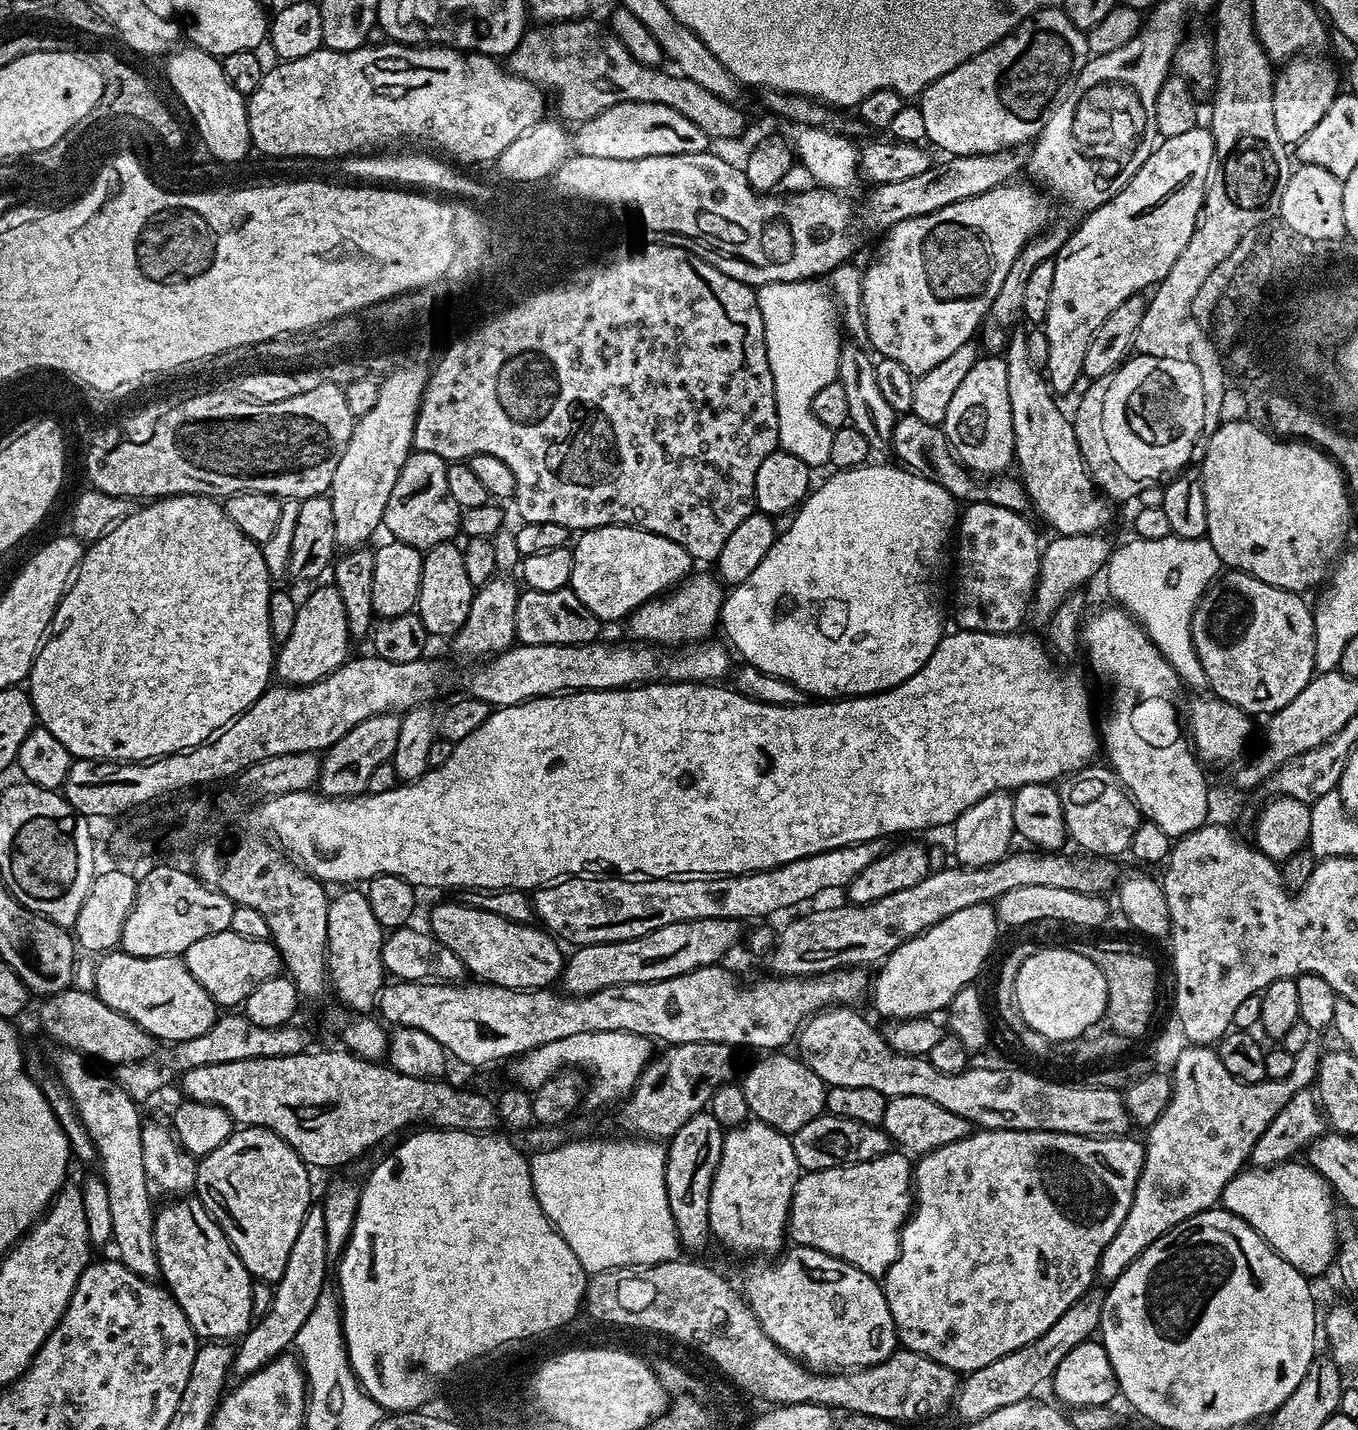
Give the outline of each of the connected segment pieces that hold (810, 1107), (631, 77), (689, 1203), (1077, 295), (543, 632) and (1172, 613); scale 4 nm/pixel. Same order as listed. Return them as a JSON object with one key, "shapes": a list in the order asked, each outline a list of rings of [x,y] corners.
{"shapes":[[[[764,1054],[757,1064],[748,1068],[742,1079],[746,1094],[746,1106],[755,1119],[766,1126],[785,1134],[793,1134],[812,1119],[818,1118],[824,1111],[824,1093],[826,1085],[803,1059],[784,1054]]],[[[588,19],[561,20],[536,26],[540,28],[529,27],[518,42],[518,46],[506,58],[507,67],[513,74],[538,85],[545,93],[550,94],[551,99],[552,96],[556,99],[556,108],[565,121],[583,122],[594,118],[602,110],[618,106],[622,102],[650,102],[670,106],[670,110],[678,110],[678,114],[690,118],[690,122],[694,122],[694,126],[698,126],[698,130],[705,132],[713,141],[732,140],[735,136],[743,134],[744,112],[736,108],[740,106],[733,101],[710,94],[710,90],[702,90],[698,82],[690,82],[690,78],[681,76],[675,71],[663,72],[665,70],[663,67],[638,62],[611,30],[605,25],[603,28],[596,20]]],[[[705,1110],[694,1114],[694,1118],[690,1118],[686,1126],[682,1126],[682,1130],[678,1130],[678,1134],[674,1134],[666,1144],[664,1181],[668,1195],[668,1209],[674,1218],[680,1247],[688,1254],[702,1251],[707,1246],[708,1240],[710,1241],[708,1231],[710,1186],[718,1170],[725,1131],[718,1118],[714,1118],[712,1112]]],[[[1197,126],[1186,134],[1174,134],[1161,139],[1156,149],[1142,162],[1138,174],[1114,198],[1087,213],[1084,220],[1069,235],[1054,257],[1054,284],[1050,290],[1049,309],[1046,310],[1042,331],[1048,343],[1046,379],[1053,393],[1068,392],[1084,376],[1086,346],[1090,338],[1126,302],[1126,298],[1147,293],[1170,274],[1170,266],[1178,262],[1178,254],[1186,250],[1186,242],[1196,229],[1200,207],[1204,205],[1204,192],[1208,188],[1208,175],[1212,172],[1214,138],[1207,127]]],[[[571,587],[558,590],[524,590],[514,610],[516,638],[522,644],[590,644],[602,622],[577,598]]],[[[1174,535],[1153,540],[1132,538],[1129,544],[1121,548],[1119,545],[1112,552],[1106,576],[1107,572],[1108,592],[1117,600],[1113,601],[1143,626],[1187,687],[1189,684],[1196,694],[1207,693],[1206,670],[1202,670],[1202,662],[1198,662],[1192,641],[1192,615],[1208,585],[1222,572],[1212,543],[1206,538],[1191,540]]]]}

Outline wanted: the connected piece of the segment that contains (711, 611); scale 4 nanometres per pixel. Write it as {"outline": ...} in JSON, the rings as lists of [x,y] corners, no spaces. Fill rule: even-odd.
{"outline":[[[689,575],[679,586],[654,600],[648,600],[627,617],[626,625],[633,641],[647,642],[652,646],[679,646],[707,640],[715,633],[712,631],[717,631],[725,589],[715,575],[696,575]]]}

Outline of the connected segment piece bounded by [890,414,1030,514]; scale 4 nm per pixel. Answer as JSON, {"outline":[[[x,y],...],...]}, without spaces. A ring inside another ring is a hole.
{"outline":[[[911,414],[901,415],[892,431],[891,451],[894,450],[897,458],[909,471],[926,477],[928,481],[938,482],[943,489],[951,494],[958,502],[986,503],[1002,506],[1006,510],[1014,510],[1021,514],[1027,513],[1030,508],[1028,491],[1023,483],[1012,474],[996,474],[991,478],[976,477],[963,464],[948,445],[943,429],[936,424],[924,422]],[[982,480],[988,480],[986,482]]]}

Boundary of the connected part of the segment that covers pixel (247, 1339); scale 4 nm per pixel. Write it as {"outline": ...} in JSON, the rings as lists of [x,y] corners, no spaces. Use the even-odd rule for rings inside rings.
{"outline":[[[313,1203],[303,1220],[297,1241],[290,1250],[285,1273],[275,1283],[273,1302],[268,1312],[259,1317],[255,1324],[241,1337],[233,1353],[232,1371],[238,1378],[249,1376],[264,1368],[270,1361],[287,1351],[294,1343],[298,1330],[305,1325],[324,1287],[326,1274],[330,1272],[330,1257],[326,1246],[326,1222],[321,1203]]]}

